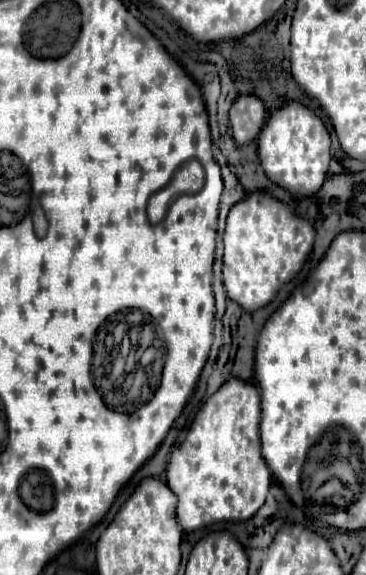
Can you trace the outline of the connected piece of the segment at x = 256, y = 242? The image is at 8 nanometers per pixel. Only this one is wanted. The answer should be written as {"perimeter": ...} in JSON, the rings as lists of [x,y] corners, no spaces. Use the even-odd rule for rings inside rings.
{"perimeter":[[[251,193],[231,207],[223,235],[223,285],[231,301],[253,313],[265,307],[275,293],[289,283],[313,249],[315,231],[309,221],[293,215],[285,203],[267,193]]]}

